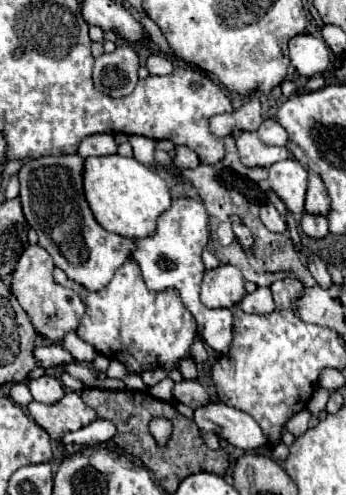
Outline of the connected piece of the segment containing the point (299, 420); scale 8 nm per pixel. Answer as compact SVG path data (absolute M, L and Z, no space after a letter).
M303 409L301 413L295 413L285 425L283 425L283 429L281 429L281 433L295 433L295 435L301 435L301 433L305 433L307 431L307 423L309 423L309 419L311 419L311 413L309 413L309 409Z

